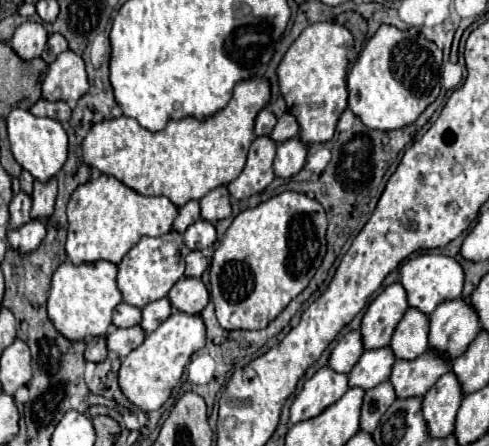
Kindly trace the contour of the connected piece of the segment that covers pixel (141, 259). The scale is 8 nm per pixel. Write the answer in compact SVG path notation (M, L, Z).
M175 230L167 232L165 236L151 238L145 236L141 238L121 260L119 264L119 274L117 274L117 284L123 294L123 300L131 306L143 308L149 302L155 302L159 298L165 298L167 292L173 288L183 278L185 272L185 256L191 250L185 246L183 236Z

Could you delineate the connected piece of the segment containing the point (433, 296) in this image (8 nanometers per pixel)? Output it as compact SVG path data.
M421 254L417 258L407 260L401 266L401 284L407 292L407 302L411 308L421 310L423 314L431 314L445 300L459 300L463 290L463 268L459 262L439 254Z

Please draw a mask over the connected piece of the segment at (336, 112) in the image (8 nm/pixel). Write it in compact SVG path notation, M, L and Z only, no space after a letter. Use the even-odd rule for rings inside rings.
M317 22L307 26L299 38L291 44L287 54L283 56L279 68L277 68L277 78L279 78L279 92L285 98L287 112L295 116L299 124L299 140L303 144L311 142L329 142L335 134L335 126L347 108L347 48L353 44L353 36L345 26L333 24L333 22Z

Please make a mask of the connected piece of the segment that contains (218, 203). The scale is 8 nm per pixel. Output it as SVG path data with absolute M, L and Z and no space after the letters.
M219 186L211 192L207 192L201 200L201 218L207 222L219 222L227 216L231 216L231 202L229 202L229 192L227 186Z

